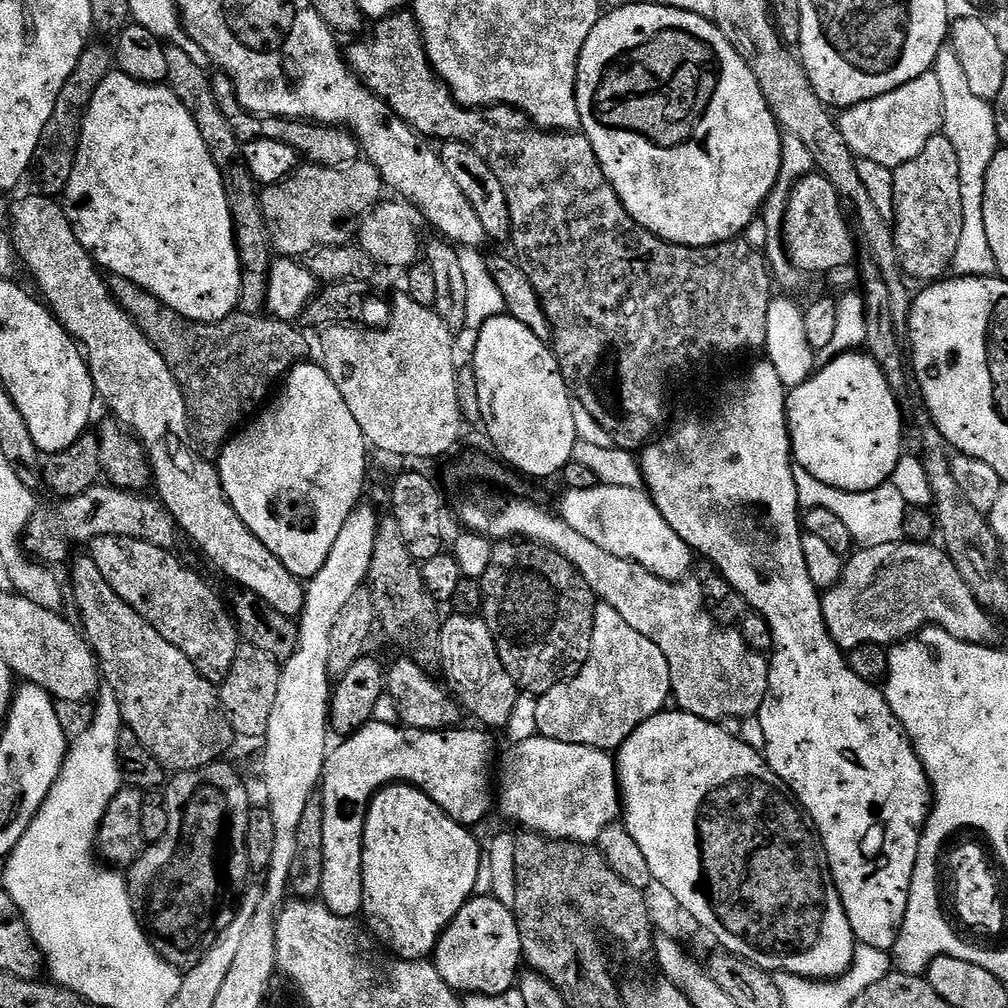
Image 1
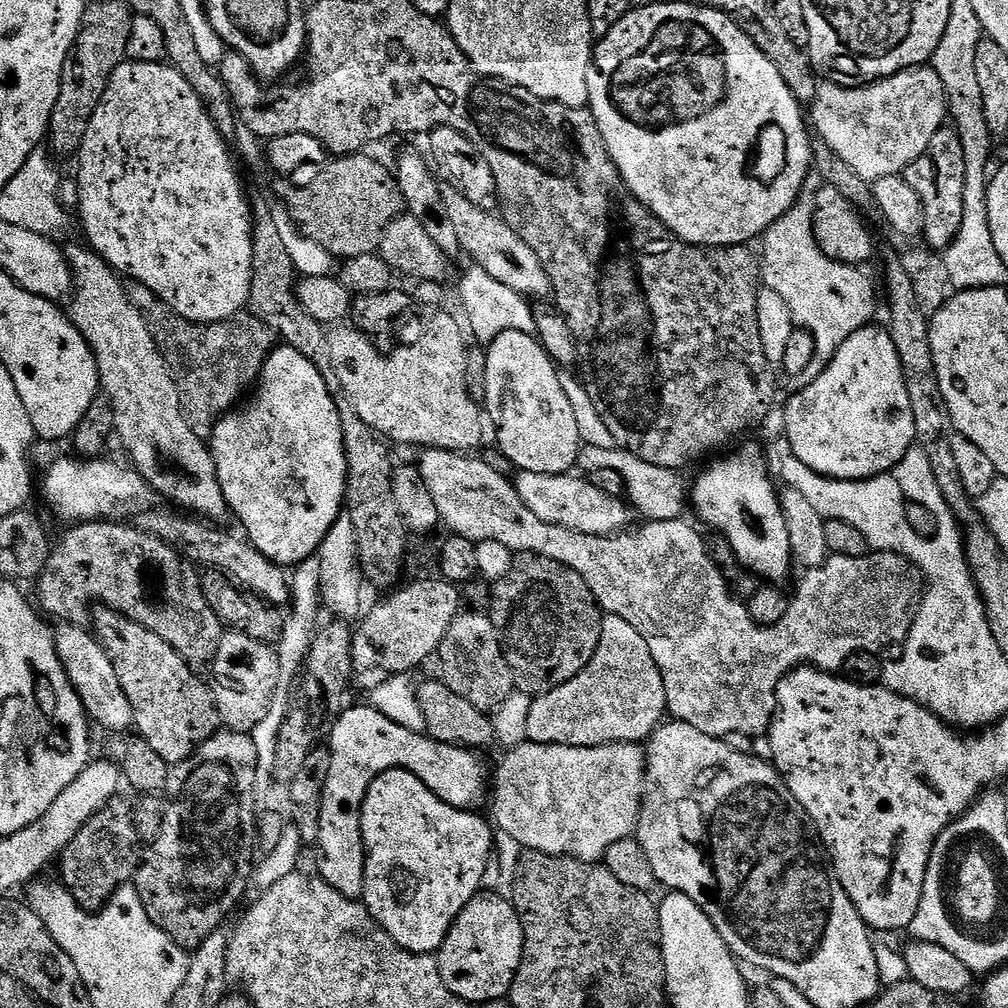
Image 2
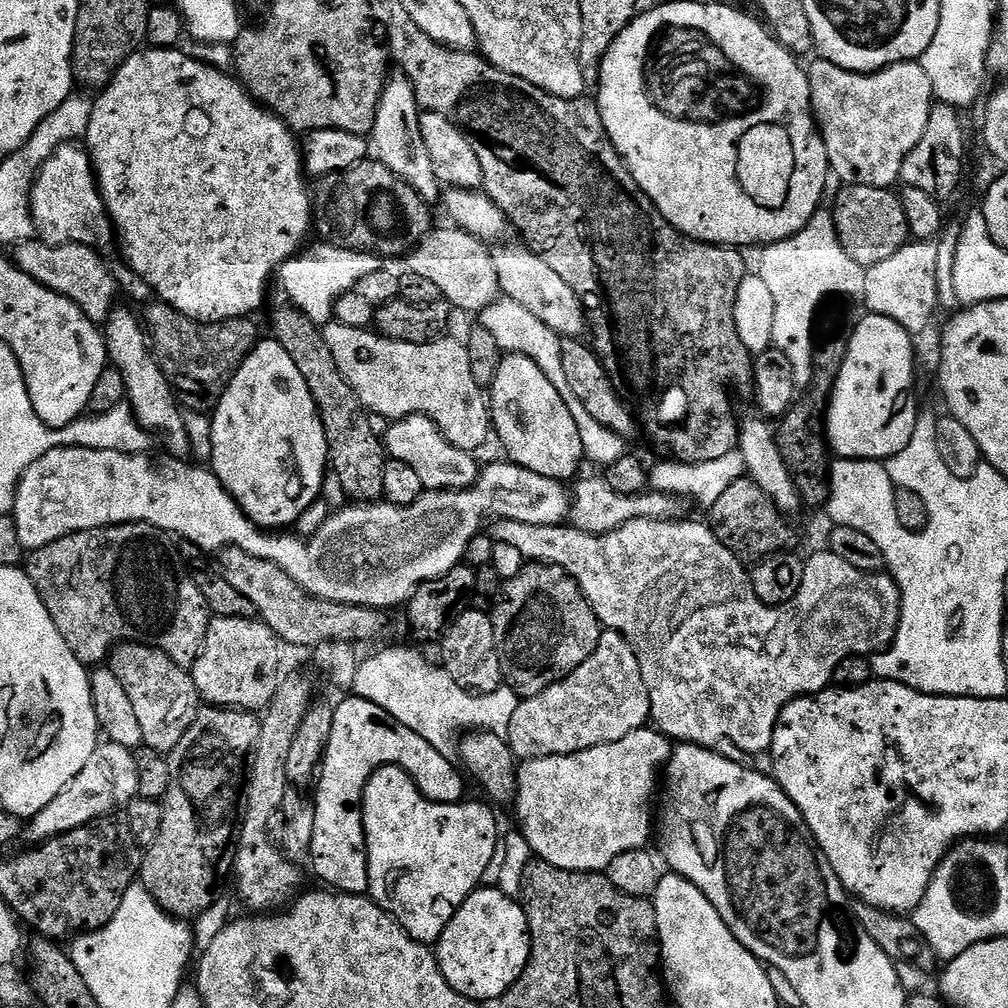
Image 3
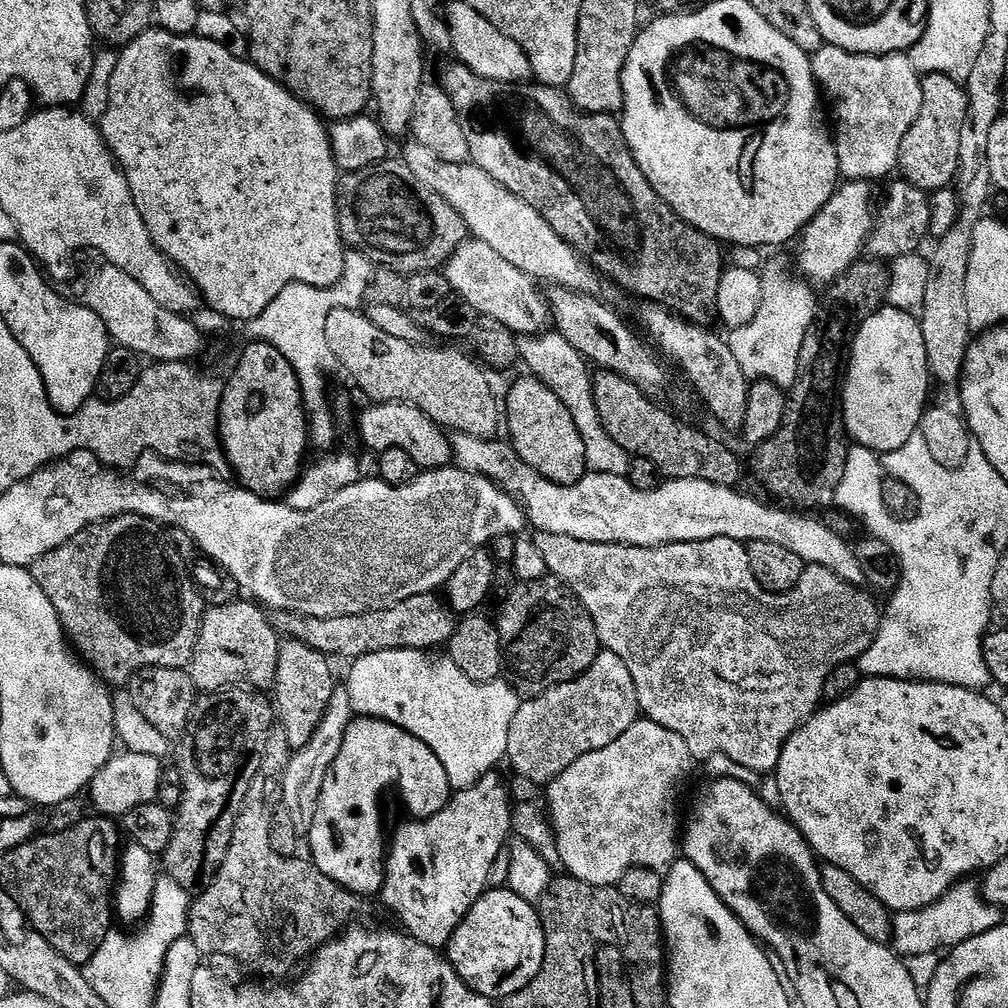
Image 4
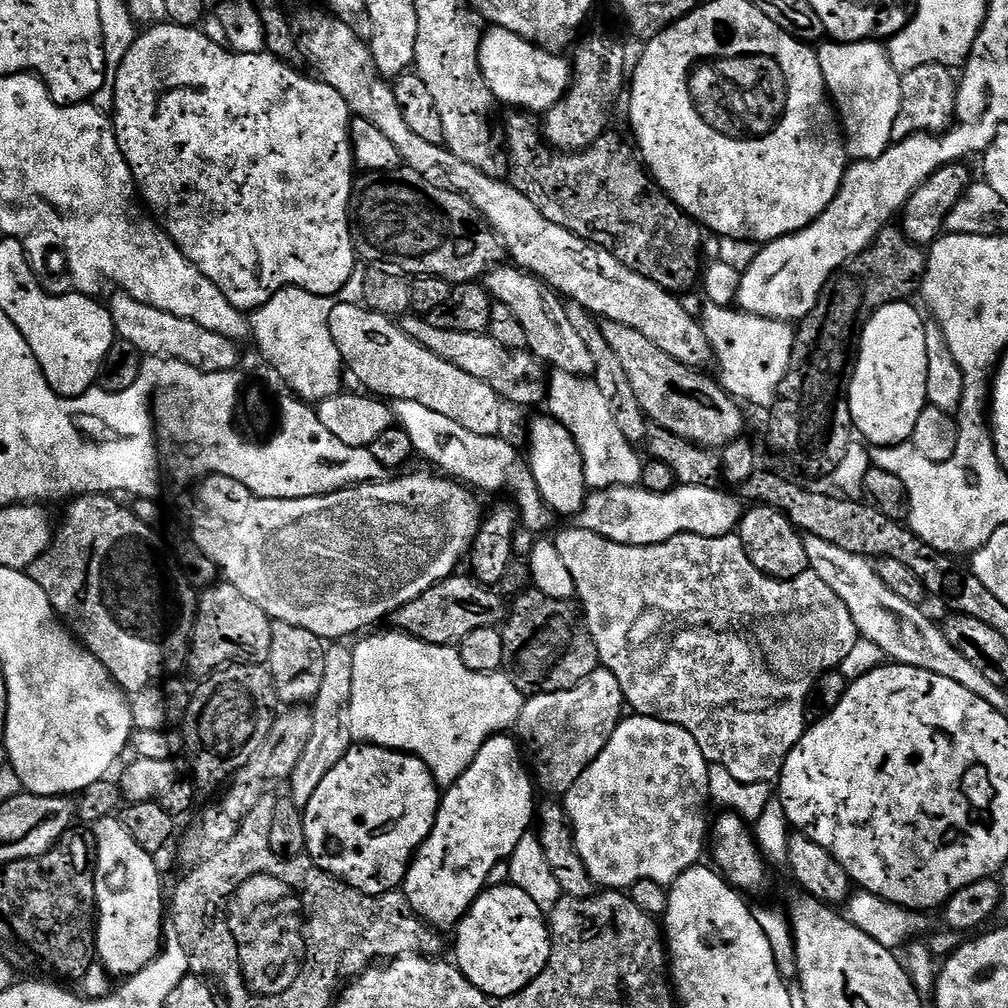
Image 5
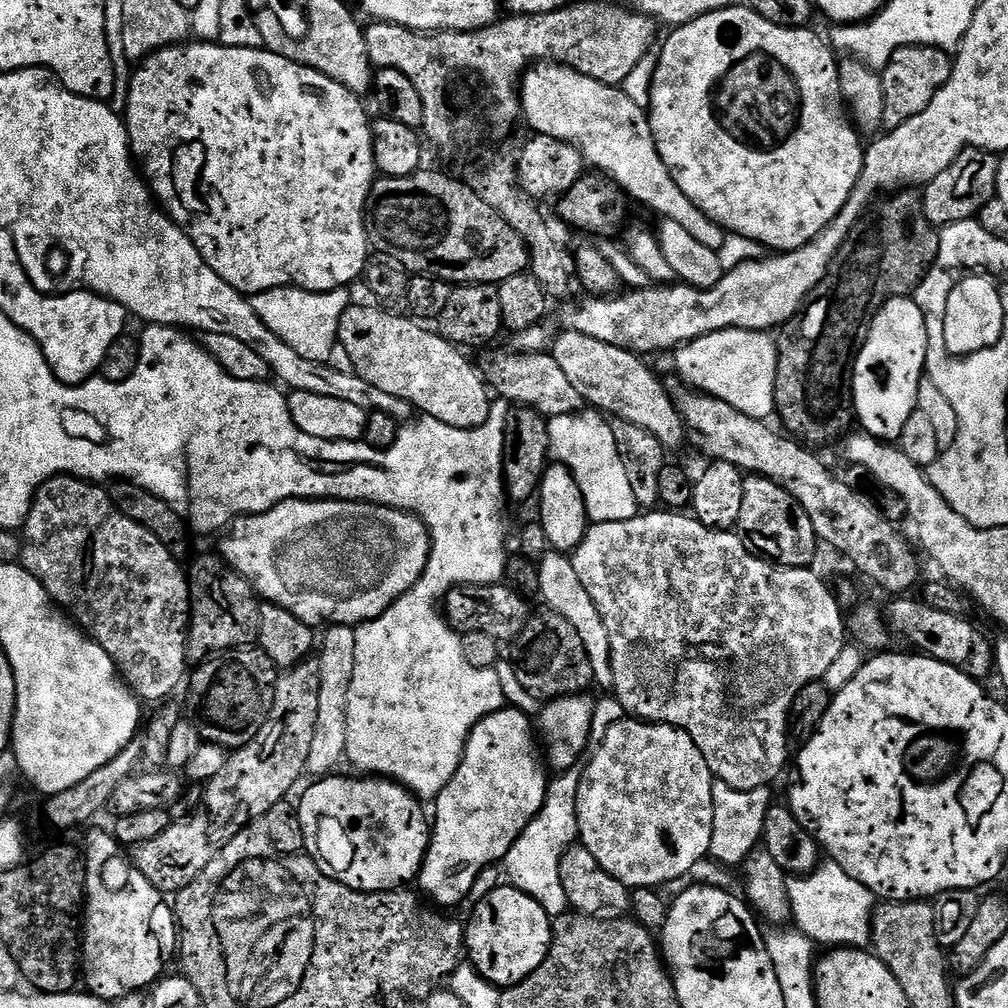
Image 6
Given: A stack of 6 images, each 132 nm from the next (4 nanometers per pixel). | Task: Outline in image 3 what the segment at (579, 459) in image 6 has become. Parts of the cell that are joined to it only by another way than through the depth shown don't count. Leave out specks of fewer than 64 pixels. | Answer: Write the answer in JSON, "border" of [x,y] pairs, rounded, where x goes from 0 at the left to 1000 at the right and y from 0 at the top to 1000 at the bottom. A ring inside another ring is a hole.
{"border":[[[494,296],[486,304],[482,304],[476,309],[474,321],[475,324],[486,327],[486,331],[490,331],[490,335],[494,335],[497,350],[518,351],[522,355],[534,359],[534,367],[538,367],[538,371],[542,371],[542,375],[546,375],[550,387],[554,387],[554,391],[558,391],[558,399],[562,399],[562,407],[565,407],[565,411],[569,411],[569,419],[573,419],[573,431],[577,435],[579,455],[584,461],[587,459],[602,462],[613,458],[613,454],[620,452],[621,438],[613,431],[601,427],[601,423],[597,423],[597,419],[592,419],[581,407],[581,403],[577,403],[577,398],[569,392],[569,386],[563,382],[558,364],[557,334],[553,333],[550,327],[546,327],[546,323],[542,323],[542,319],[530,315],[530,312],[526,312],[526,308],[522,308],[522,304],[514,304],[514,300],[503,296]]]}

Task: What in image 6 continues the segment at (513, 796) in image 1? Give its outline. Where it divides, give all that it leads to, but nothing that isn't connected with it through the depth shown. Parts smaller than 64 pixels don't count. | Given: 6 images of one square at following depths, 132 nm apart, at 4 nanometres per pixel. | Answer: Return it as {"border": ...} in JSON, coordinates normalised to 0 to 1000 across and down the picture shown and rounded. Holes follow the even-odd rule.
{"border":[[[620,712],[614,714],[607,722],[603,724],[603,727],[599,729],[599,733],[594,735],[591,747],[586,747],[587,755],[583,759],[580,757],[577,762],[577,769],[575,772],[575,779],[573,780],[573,792],[571,793],[571,803],[573,804],[573,823],[575,828],[573,830],[574,836],[581,839],[581,843],[585,843],[585,847],[589,847],[589,851],[593,851],[593,859],[597,859],[597,863],[601,863],[601,867],[609,867],[609,871],[613,871],[613,875],[617,875],[622,881],[649,881],[654,882],[655,877],[663,877],[666,873],[675,873],[690,856],[693,855],[697,849],[701,850],[706,843],[706,820],[708,819],[708,800],[706,799],[706,779],[708,777],[708,771],[704,760],[700,760],[700,752],[696,752],[696,744],[692,744],[692,740],[685,732],[685,728],[681,728],[675,722],[666,722],[664,718],[644,718],[638,714],[630,712]]]}

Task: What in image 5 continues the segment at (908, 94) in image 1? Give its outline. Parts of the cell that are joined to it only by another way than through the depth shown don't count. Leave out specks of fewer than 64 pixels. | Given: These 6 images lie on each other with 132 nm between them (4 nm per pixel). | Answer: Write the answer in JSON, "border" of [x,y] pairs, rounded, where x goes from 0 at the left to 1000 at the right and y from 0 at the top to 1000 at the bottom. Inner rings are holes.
{"border":[[[852,40],[846,44],[817,42],[810,53],[815,65],[817,86],[831,112],[837,141],[846,160],[866,159],[886,142],[887,117],[895,105],[894,72],[887,69],[880,47],[867,40]]]}

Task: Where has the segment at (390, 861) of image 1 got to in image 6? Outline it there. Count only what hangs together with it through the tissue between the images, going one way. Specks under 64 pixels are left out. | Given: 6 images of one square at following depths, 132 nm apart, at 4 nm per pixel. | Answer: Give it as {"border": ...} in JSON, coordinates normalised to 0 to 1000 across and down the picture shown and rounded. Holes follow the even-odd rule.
{"border":[[[501,700],[475,714],[462,736],[460,751],[450,772],[446,772],[442,784],[438,784],[438,788],[432,792],[433,810],[431,806],[431,816],[427,821],[425,843],[421,846],[415,878],[417,877],[416,884],[422,890],[425,888],[427,892],[434,893],[429,894],[434,898],[441,897],[437,898],[441,902],[465,892],[471,872],[478,867],[480,861],[495,858],[495,853],[507,846],[518,823],[522,823],[522,819],[538,804],[546,770],[534,745],[529,715],[527,718],[524,713],[525,707],[516,705],[515,701]]]}

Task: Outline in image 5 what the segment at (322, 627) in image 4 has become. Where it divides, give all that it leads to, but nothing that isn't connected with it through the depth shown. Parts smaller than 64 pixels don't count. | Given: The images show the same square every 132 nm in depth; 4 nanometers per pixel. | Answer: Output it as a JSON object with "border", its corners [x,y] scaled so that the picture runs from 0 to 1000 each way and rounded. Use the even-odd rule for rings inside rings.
{"border":[[[449,569],[437,575],[427,585],[415,589],[403,601],[389,608],[388,618],[404,631],[415,633],[424,639],[455,640],[462,629],[479,623],[491,623],[499,620],[502,614],[502,595],[492,583],[483,583],[475,579],[467,570]]]}

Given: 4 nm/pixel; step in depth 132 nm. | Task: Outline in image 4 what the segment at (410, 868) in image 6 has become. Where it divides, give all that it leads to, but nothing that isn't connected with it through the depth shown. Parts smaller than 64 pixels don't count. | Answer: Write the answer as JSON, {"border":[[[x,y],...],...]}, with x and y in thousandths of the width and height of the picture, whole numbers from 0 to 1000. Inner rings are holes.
{"border":[[[353,710],[343,720],[343,730],[339,732],[339,742],[335,744],[335,752],[331,752],[329,762],[323,768],[321,773],[321,779],[319,780],[319,788],[315,792],[315,804],[312,808],[312,815],[310,816],[310,822],[304,826],[304,841],[308,846],[308,852],[313,857],[315,863],[319,863],[319,867],[323,867],[323,871],[327,871],[331,875],[335,875],[351,888],[364,891],[378,884],[381,879],[381,859],[383,856],[383,825],[381,829],[381,813],[377,811],[377,789],[380,788],[384,782],[394,782],[397,785],[397,794],[405,801],[406,811],[409,812],[424,812],[435,808],[438,804],[444,799],[445,794],[450,789],[450,784],[446,780],[446,772],[442,772],[442,760],[438,760],[438,756],[435,756],[435,748],[431,748],[431,744],[427,744],[427,740],[423,740],[423,736],[419,736],[415,732],[411,732],[411,728],[407,728],[403,724],[399,724],[395,720],[391,720],[387,716],[382,714],[376,714],[370,710]]]}

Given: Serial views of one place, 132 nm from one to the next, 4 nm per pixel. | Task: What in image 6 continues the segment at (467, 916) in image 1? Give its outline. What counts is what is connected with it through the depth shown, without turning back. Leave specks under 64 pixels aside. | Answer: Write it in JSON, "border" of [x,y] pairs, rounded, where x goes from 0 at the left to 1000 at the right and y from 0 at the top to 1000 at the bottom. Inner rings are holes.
{"border":[[[497,879],[472,895],[468,901],[468,918],[465,916],[462,921],[463,951],[479,972],[485,972],[497,982],[517,976],[523,968],[530,966],[530,962],[534,962],[534,958],[538,958],[544,948],[548,938],[548,913],[543,903],[532,893],[535,892],[523,884],[515,885],[512,881]]]}

